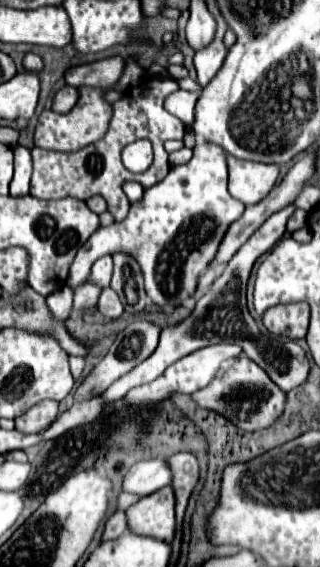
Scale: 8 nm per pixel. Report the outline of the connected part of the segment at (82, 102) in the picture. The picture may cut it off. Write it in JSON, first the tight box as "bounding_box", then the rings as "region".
{"bounding_box":[34,88,112,152],"region":[[[80,88],[80,98],[76,106],[68,114],[60,114],[54,110],[44,110],[38,118],[34,144],[48,150],[62,150],[62,152],[74,152],[80,150],[86,144],[92,144],[104,136],[108,122],[112,116],[110,104],[102,98],[102,90],[98,88]]]}

